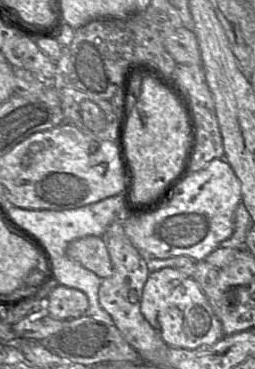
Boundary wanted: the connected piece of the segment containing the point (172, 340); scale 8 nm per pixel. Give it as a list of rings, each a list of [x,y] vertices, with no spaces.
[[[166,267],[149,274],[142,291],[140,311],[169,347],[196,349],[212,345],[224,336],[221,322],[214,314],[206,294],[192,277],[187,277],[176,268]]]

